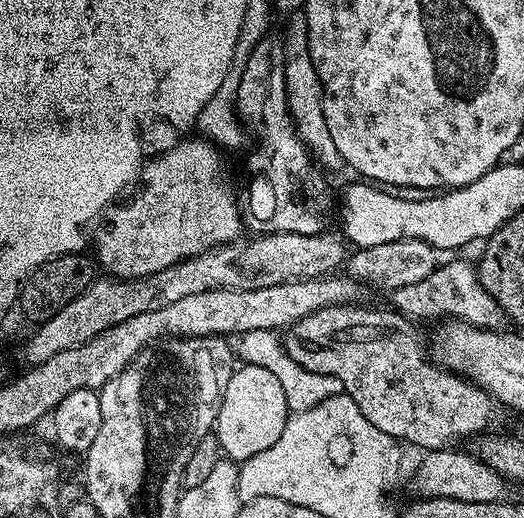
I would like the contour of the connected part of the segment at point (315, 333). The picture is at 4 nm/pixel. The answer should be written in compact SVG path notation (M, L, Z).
M364 305L326 307L317 313L309 313L301 321L291 324L282 336L283 347L305 369L341 381L344 392L357 403L357 408L370 424L398 439L404 444L412 443L427 451L442 451L450 448L458 439L478 436L491 423L493 400L471 380L446 371L444 367L429 358L428 348L416 324L406 315L394 309L369 311Z

